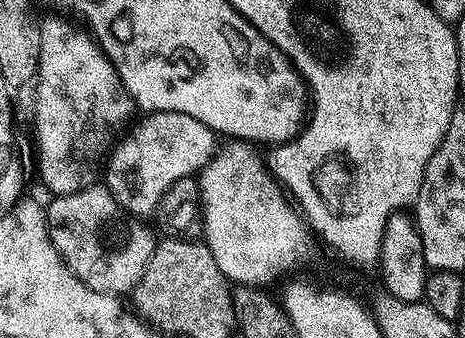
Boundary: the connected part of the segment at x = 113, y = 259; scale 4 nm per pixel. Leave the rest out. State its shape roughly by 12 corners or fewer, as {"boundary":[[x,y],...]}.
{"boundary":[[104,184],[49,200],[66,267],[129,295],[156,245]]}

